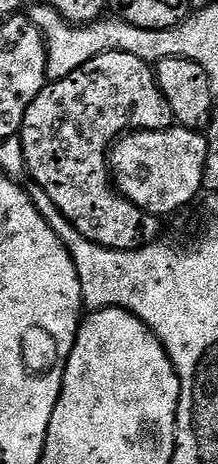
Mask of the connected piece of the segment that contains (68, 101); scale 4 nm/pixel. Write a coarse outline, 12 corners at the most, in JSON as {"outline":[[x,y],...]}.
{"outline":[[103,52],[21,129],[34,183],[82,236],[134,252],[161,220],[119,195],[124,134],[176,127],[155,69]]}

